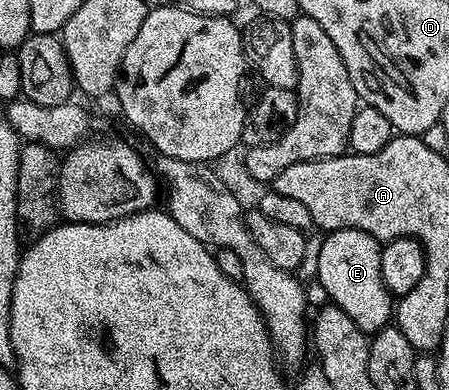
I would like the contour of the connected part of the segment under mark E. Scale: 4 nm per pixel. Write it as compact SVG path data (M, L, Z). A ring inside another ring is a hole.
M335 229L327 232L325 237L326 245L330 248L330 279L328 278L326 286L329 300L338 305L340 311L344 311L344 315L348 315L348 319L352 319L352 323L356 323L356 327L360 327L367 335L373 335L378 330L386 328L391 324L396 301L388 291L388 287L384 287L384 279L380 275L382 258L380 242L359 229Z

